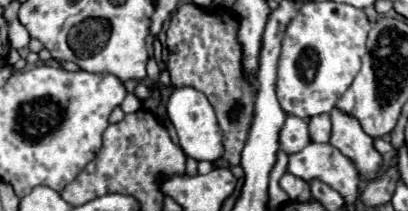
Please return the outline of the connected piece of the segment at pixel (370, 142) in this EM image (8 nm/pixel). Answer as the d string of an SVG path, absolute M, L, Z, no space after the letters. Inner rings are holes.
M332 111L332 137L330 145L336 147L344 157L348 157L358 173L360 179L372 181L378 177L382 167L382 155L374 149L374 139L366 135L350 115L340 115L340 111Z

